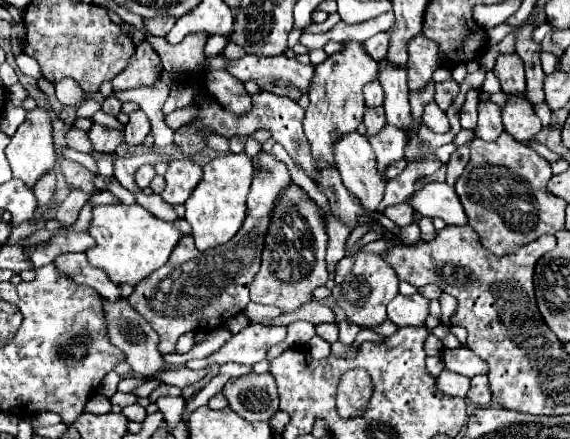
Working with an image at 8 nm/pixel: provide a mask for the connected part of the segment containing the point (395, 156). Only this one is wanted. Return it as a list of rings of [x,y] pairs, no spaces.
[[[386,126],[376,134],[376,138],[370,138],[370,144],[376,154],[376,168],[386,180],[386,168],[392,162],[398,162],[404,158],[404,150],[410,140],[410,130],[400,126]]]

